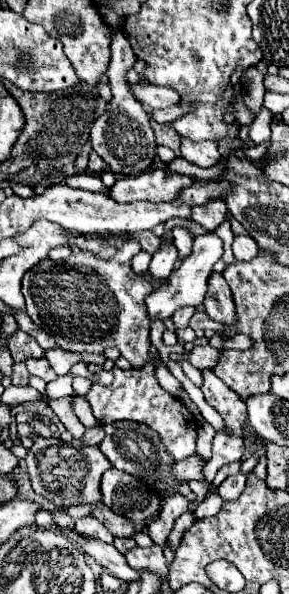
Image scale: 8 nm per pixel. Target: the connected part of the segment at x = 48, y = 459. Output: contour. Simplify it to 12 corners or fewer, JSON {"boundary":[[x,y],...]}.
{"boundary":[[80,440],[28,450],[34,492],[62,506],[102,500],[112,464]]}

